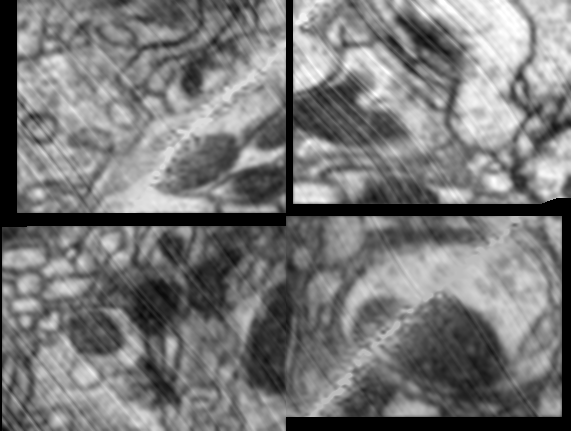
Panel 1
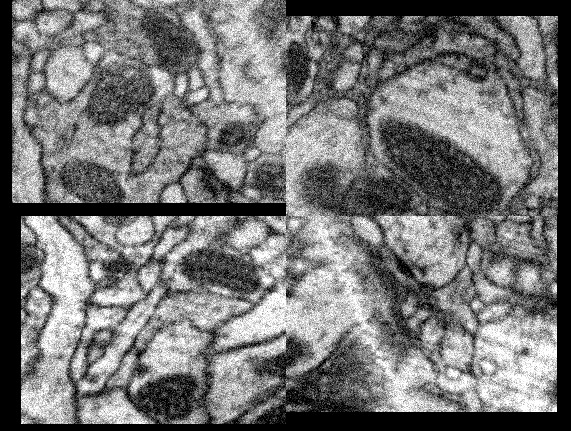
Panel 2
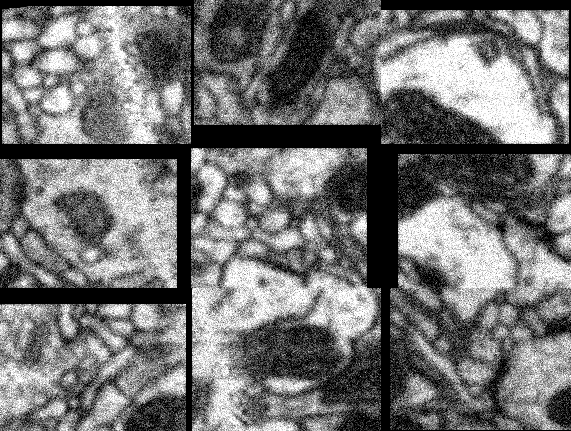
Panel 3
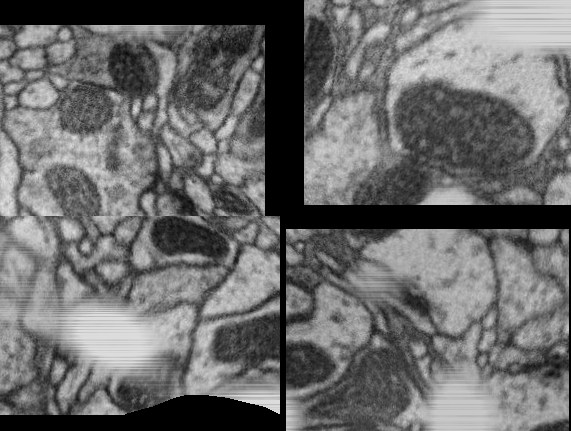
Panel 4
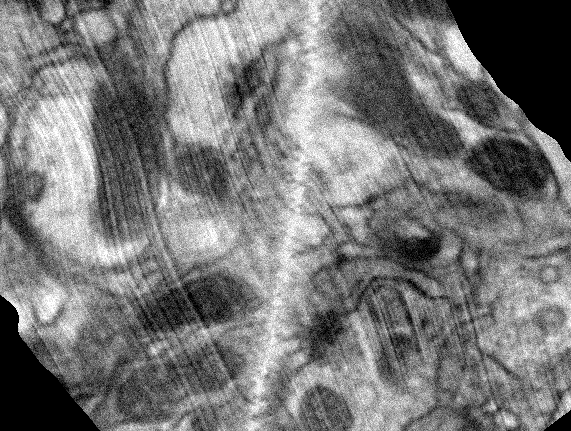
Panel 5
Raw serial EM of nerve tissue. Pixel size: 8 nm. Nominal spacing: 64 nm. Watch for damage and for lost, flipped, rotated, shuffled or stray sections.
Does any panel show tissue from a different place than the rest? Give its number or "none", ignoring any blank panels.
none

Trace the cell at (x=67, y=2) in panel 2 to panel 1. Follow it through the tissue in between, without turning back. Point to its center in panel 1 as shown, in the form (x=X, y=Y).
(x=58, y=267)

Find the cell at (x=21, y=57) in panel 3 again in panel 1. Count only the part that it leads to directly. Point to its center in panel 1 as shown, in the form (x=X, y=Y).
(x=30, y=284)

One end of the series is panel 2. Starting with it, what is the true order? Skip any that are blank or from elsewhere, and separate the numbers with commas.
2, 4, 3, 5, 1

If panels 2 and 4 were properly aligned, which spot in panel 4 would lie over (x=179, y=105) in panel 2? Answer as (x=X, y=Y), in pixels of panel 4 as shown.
(x=137, y=120)

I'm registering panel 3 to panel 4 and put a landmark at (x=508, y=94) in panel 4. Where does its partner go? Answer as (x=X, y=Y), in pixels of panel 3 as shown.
(x=487, y=123)

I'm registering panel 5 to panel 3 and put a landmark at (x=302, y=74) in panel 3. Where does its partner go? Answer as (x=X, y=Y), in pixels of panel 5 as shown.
(x=192, y=298)

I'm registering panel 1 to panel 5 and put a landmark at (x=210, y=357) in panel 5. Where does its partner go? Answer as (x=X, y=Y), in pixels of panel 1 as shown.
(x=219, y=294)

